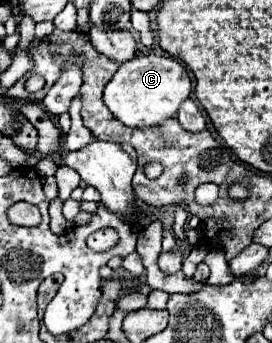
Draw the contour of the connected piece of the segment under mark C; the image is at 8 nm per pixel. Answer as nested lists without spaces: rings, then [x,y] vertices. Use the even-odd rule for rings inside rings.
[[[137,55],[127,63],[119,65],[117,73],[105,87],[103,101],[109,111],[127,127],[143,129],[143,127],[157,127],[167,119],[175,119],[181,103],[191,93],[191,79],[185,67],[163,55]]]

